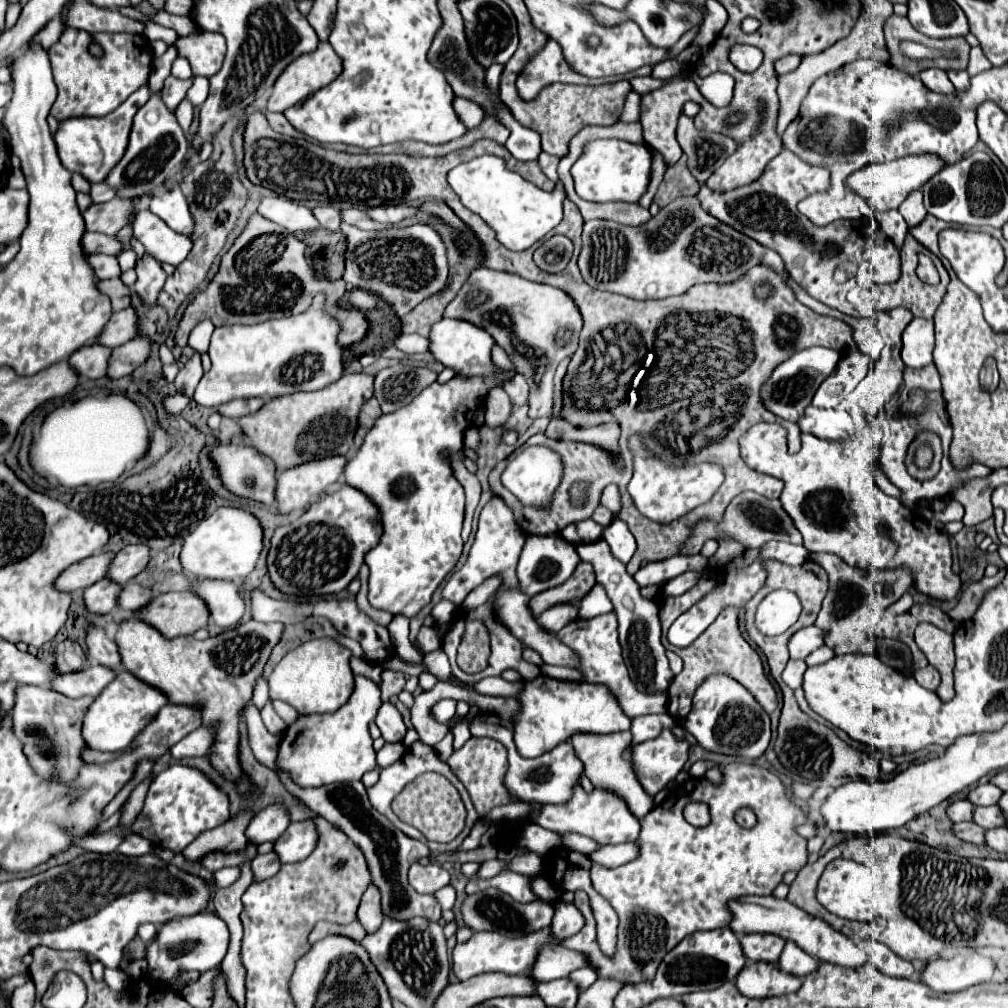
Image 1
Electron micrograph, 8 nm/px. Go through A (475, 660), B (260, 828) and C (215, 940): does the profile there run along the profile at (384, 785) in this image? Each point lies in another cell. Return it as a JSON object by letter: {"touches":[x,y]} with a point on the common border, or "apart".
{"A":"apart","B":"apart","C":"apart"}

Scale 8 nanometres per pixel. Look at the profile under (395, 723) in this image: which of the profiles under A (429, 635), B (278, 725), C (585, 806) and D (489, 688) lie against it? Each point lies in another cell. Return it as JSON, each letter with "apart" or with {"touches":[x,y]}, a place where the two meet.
{"A":"apart","B":"apart","C":"apart","D":"apart"}

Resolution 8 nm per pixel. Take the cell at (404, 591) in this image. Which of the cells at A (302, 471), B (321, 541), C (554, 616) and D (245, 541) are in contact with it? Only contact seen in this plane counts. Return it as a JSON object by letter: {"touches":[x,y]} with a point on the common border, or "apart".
{"A":{"touches":[344,468]},"B":{"touches":[378,511]},"C":"apart","D":"apart"}

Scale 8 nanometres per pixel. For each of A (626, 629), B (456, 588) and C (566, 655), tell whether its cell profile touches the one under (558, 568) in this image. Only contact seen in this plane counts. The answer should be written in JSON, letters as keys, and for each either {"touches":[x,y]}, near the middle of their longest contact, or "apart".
{"A":{"touches":[577,554]},"B":{"touches":[517,563]},"C":{"touches":[524,593]}}

